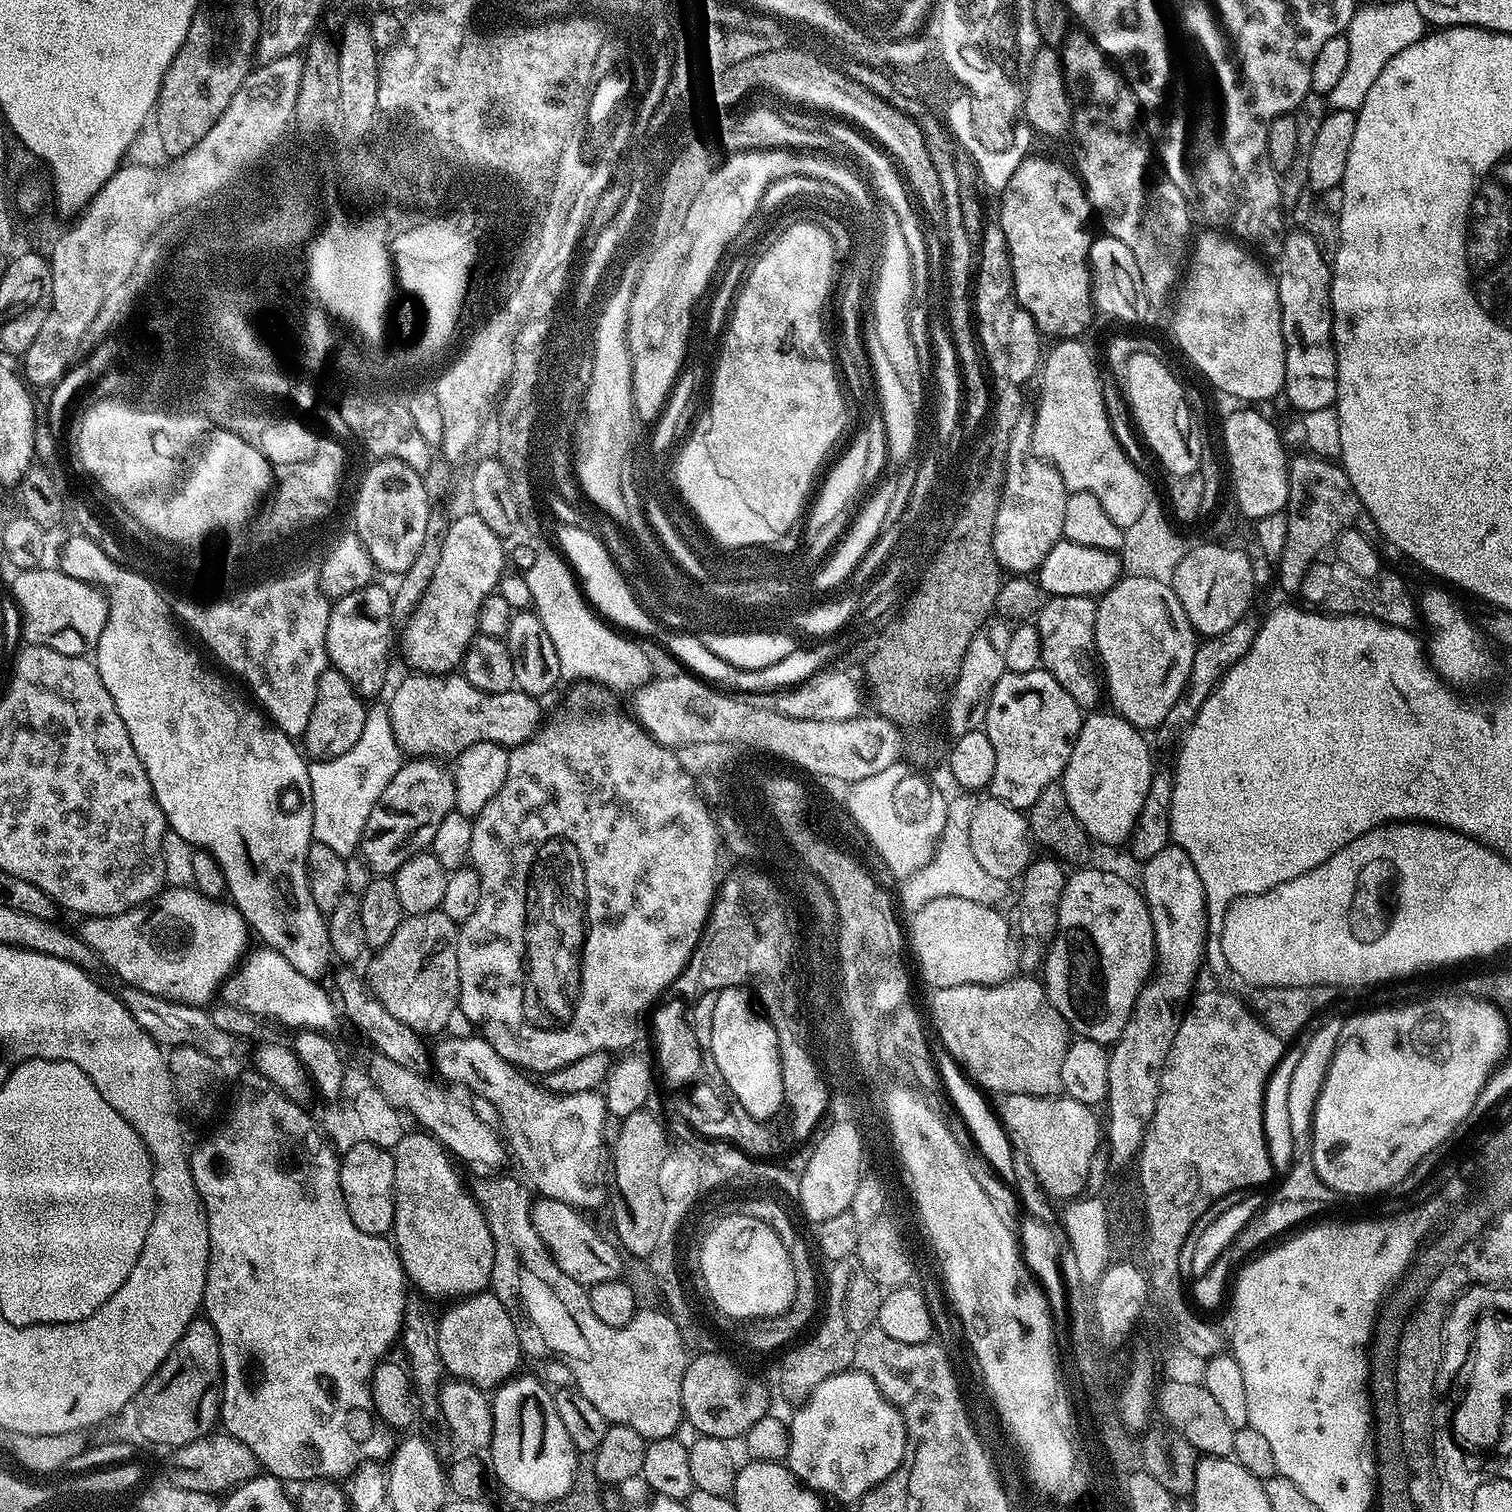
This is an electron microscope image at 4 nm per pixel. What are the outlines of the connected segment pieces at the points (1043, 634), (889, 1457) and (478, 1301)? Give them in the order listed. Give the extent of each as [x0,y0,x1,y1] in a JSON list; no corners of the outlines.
[[1034,596,1106,710],[786,1370,907,1502],[437,1290,520,1390]]

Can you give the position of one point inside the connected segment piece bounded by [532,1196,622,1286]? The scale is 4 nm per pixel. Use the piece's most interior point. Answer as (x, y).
(575, 1244)

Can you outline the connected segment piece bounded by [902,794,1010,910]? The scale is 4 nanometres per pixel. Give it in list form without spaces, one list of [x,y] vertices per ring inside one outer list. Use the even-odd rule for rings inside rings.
[[[972,794],[956,795],[960,796],[947,801],[946,822],[940,831],[940,839],[936,841],[936,855],[925,868],[908,877],[911,884],[903,890],[902,897],[909,904],[909,909],[918,909],[934,898],[966,898],[970,902],[996,906],[999,900],[1008,896],[1009,881],[994,878],[994,874],[986,874],[978,858],[974,858],[974,849],[970,846],[970,822],[974,819],[977,797]]]

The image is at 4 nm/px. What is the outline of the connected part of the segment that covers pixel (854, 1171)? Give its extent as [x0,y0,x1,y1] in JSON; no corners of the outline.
[799,1121,865,1226]

